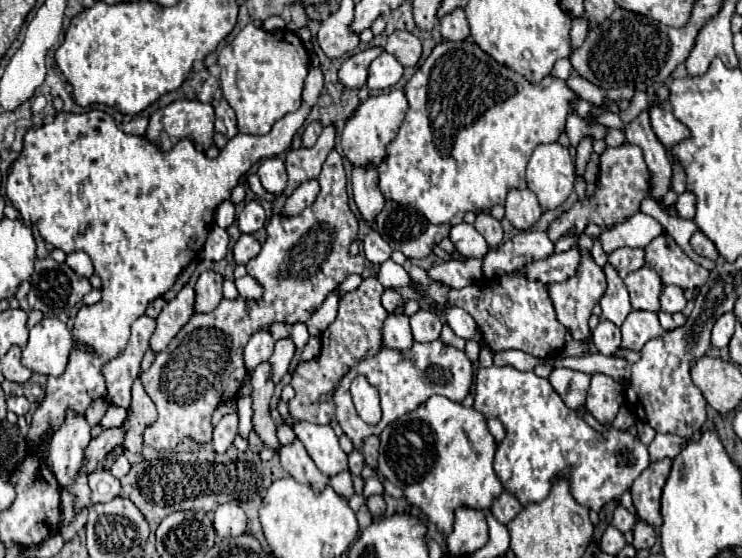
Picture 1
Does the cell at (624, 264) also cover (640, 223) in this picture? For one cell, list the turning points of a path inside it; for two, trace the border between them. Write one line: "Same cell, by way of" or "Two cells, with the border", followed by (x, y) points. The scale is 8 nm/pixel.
Two cells, with the border (608, 255), (611, 254), (611, 252), (617, 250), (617, 248), (622, 247), (643, 249)

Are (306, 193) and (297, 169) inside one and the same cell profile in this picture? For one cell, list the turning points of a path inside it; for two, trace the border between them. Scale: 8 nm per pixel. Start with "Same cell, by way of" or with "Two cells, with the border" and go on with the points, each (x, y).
Two cells, with the border (288, 197), (291, 194), (293, 194), (293, 192), (299, 186), (301, 186), (301, 184), (309, 182), (309, 180), (318, 179)

